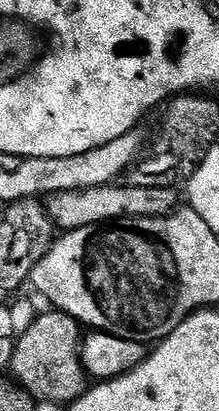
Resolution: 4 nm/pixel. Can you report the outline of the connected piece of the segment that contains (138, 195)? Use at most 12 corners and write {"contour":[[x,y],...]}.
{"contour":[[117,181],[47,196],[53,228],[177,210],[176,187]]}

